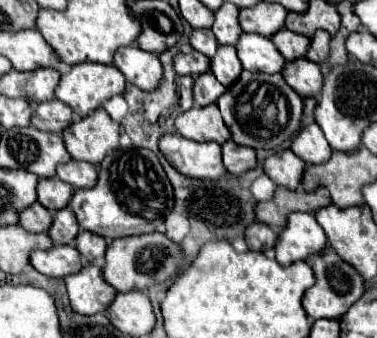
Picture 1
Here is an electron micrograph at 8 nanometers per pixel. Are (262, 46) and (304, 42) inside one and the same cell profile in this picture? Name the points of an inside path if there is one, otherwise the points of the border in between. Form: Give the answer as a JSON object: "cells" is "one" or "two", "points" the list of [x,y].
{"cells":"two","points":[[271,38],[272,43],[276,45],[278,51],[282,52],[282,55],[284,56],[284,59],[286,59],[287,62]]}

